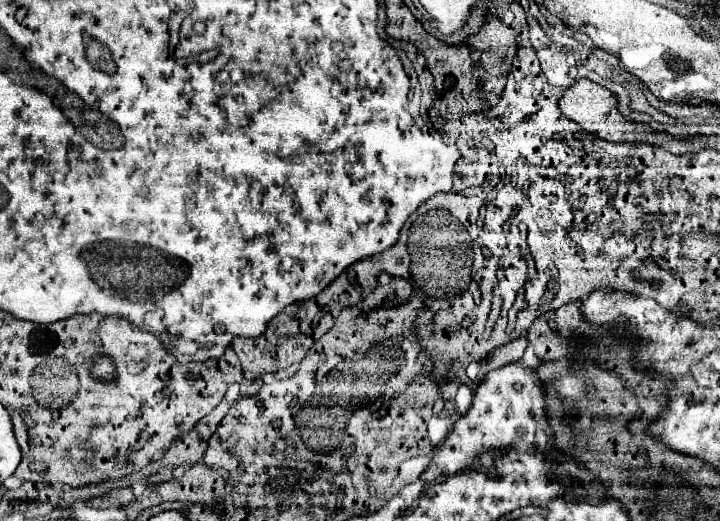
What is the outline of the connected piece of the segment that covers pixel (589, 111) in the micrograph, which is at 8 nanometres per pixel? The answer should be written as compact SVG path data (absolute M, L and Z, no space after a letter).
M582 78L582 80L574 82L570 88L566 88L564 96L560 98L560 108L570 120L576 120L582 126L582 130L586 130L602 140L610 140L610 142L636 142L638 140L638 142L656 144L656 132L642 130L640 124L628 122L618 110L616 96L610 90L590 82L588 78Z

